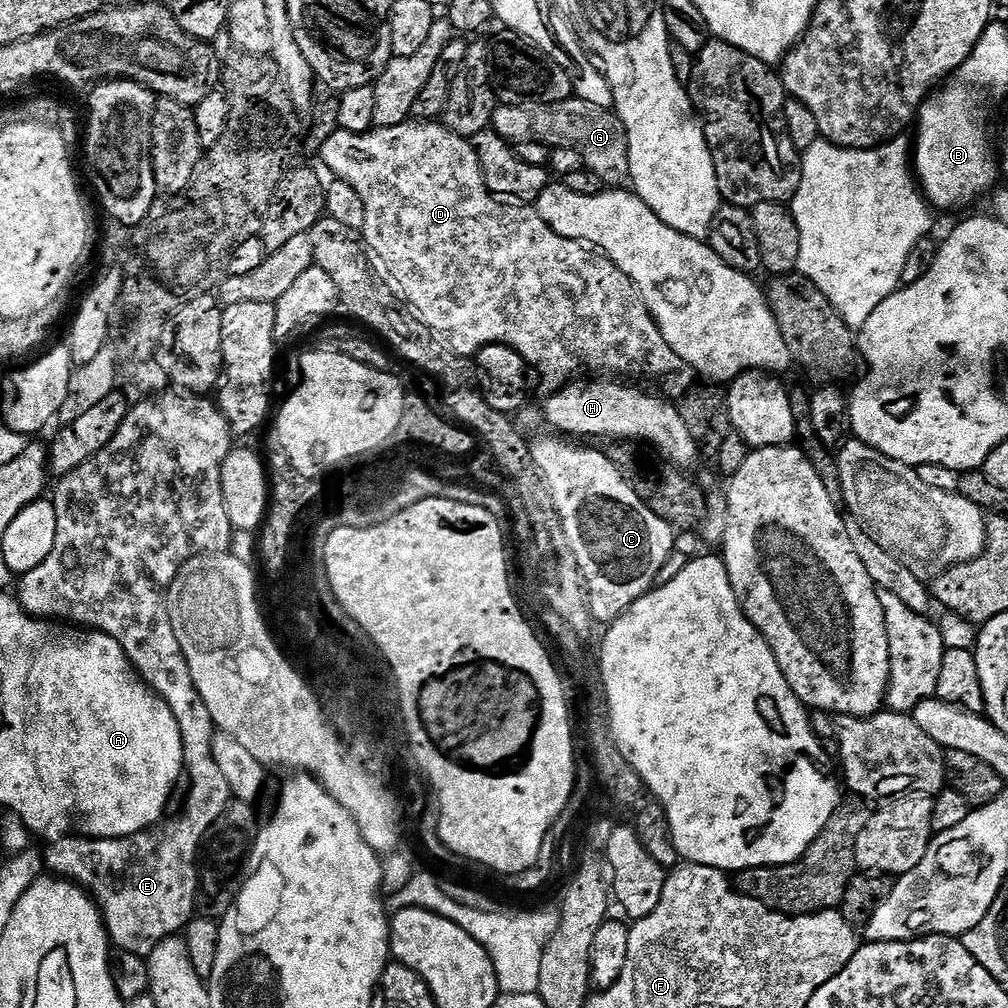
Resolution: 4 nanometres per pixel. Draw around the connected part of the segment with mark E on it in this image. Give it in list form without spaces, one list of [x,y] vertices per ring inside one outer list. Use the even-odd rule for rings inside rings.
[[[165,390],[152,397],[154,397],[153,400],[140,400],[137,404],[135,401],[129,407],[128,417],[122,422],[122,426],[116,431],[112,441],[94,458],[90,458],[82,466],[78,466],[78,470],[74,470],[57,483],[60,485],[56,488],[56,496],[54,495],[57,510],[57,538],[54,540],[54,548],[50,554],[46,555],[46,560],[41,565],[21,575],[18,580],[18,584],[20,582],[18,599],[21,608],[28,615],[37,618],[51,618],[56,622],[71,622],[73,625],[83,626],[88,630],[104,632],[119,642],[124,653],[128,655],[128,659],[132,661],[132,666],[136,669],[139,679],[143,680],[156,695],[163,698],[166,706],[170,706],[170,710],[178,722],[178,730],[182,734],[184,772],[189,788],[188,797],[185,798],[184,805],[181,806],[177,816],[169,815],[160,823],[153,824],[151,828],[142,830],[133,836],[122,836],[119,840],[85,838],[79,834],[63,836],[61,840],[51,841],[47,845],[48,852],[46,848],[43,853],[44,863],[49,873],[70,880],[73,884],[79,884],[95,900],[96,907],[100,909],[100,914],[104,918],[104,926],[108,929],[109,941],[116,948],[125,948],[130,950],[130,954],[138,954],[145,958],[150,955],[154,945],[162,942],[167,936],[183,933],[184,927],[187,926],[197,911],[196,885],[198,883],[200,843],[206,830],[210,830],[210,826],[214,826],[218,814],[222,814],[222,810],[226,810],[230,803],[224,796],[226,777],[222,774],[222,770],[218,770],[218,762],[214,762],[214,738],[218,729],[216,723],[210,718],[210,710],[206,710],[206,702],[202,702],[202,694],[198,694],[198,690],[194,686],[194,678],[190,678],[190,666],[186,666],[186,658],[178,646],[178,638],[174,638],[174,626],[168,617],[166,593],[168,587],[174,582],[178,570],[186,561],[195,556],[205,556],[207,552],[228,552],[231,549],[232,536],[234,537],[230,514],[226,514],[226,502],[222,494],[222,474],[220,473],[224,459],[234,447],[234,433],[228,424],[228,419],[220,413],[220,407],[204,394],[183,390]]]

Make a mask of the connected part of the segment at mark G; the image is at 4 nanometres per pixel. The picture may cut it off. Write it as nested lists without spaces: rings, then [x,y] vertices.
[[[573,98],[549,104],[505,104],[497,107],[491,127],[513,146],[522,143],[542,143],[550,149],[574,150],[582,154],[584,167],[589,172],[601,176],[605,185],[619,185],[616,184],[619,180],[629,179],[628,132],[611,107],[603,108],[592,100],[584,99],[588,98]]]

